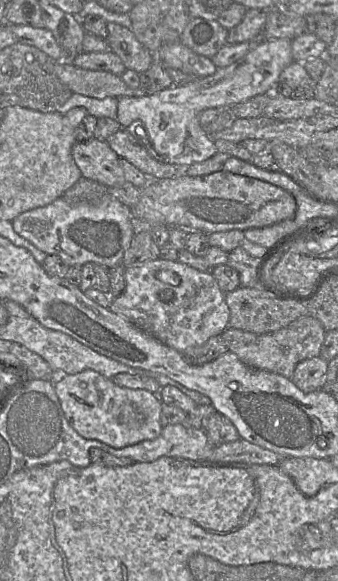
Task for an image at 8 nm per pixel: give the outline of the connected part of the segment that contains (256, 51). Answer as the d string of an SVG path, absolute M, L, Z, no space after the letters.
M262 39L242 58L236 60L229 66L217 68L207 77L199 78L196 81L174 88L167 88L153 95L146 96L123 96L118 98L117 121L123 128L133 128L133 122L142 122L147 136L152 142L156 152L165 158L170 164L192 165L202 162L218 150L215 141L205 132L199 121L199 114L208 108L232 107L233 105L246 101L254 96L264 93L272 93L279 82L279 76L283 69L294 61L292 56L292 39Z

